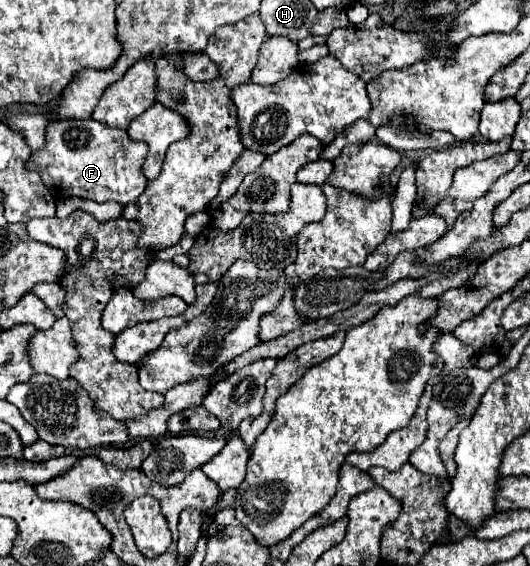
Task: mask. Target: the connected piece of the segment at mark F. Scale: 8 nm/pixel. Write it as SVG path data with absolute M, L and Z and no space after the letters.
M92 118L88 120L54 120L46 126L46 144L36 150L26 168L42 176L44 186L56 198L80 196L96 202L136 202L146 188L142 174L142 162L146 158L148 144L134 142L126 130L114 130Z

